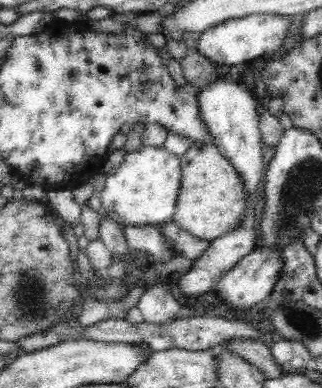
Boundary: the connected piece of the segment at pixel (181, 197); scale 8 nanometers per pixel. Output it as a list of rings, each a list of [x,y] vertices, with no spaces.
[[[195,142],[182,155],[181,183],[176,195],[173,223],[198,239],[212,241],[236,228],[247,207],[245,188],[231,163],[217,151],[214,144]]]

